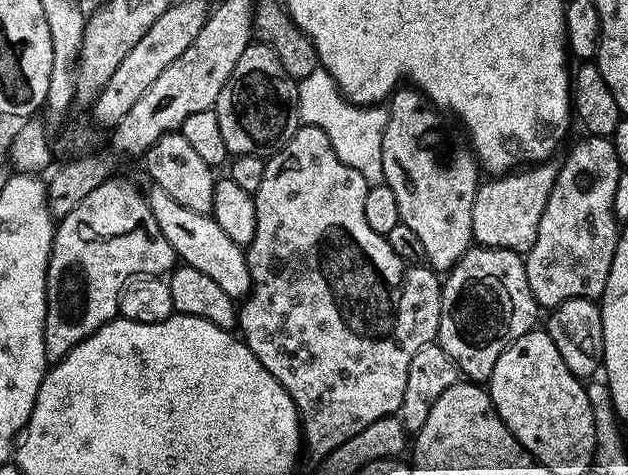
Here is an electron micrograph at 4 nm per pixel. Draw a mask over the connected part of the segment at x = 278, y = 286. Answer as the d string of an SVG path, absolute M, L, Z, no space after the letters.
M299 126L298 131L274 155L266 159L264 177L260 180L260 189L252 192L256 207L256 233L249 247L245 248L246 264L250 274L250 294L238 307L237 330L256 361L280 381L280 385L292 397L298 406L298 417L302 424L302 442L305 450L310 450L314 457L332 453L336 445L344 445L348 437L356 437L360 429L372 425L372 421L380 421L380 417L398 415L404 401L404 385L408 385L408 365L412 365L412 357L420 353L438 338L440 325L440 309L442 308L442 283L439 276L429 266L411 265L396 255L389 244L387 236L375 233L364 217L364 197L368 184L356 169L344 165L331 147L331 142L322 129Z

